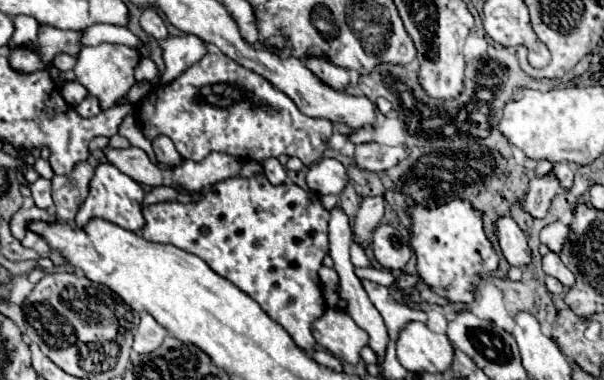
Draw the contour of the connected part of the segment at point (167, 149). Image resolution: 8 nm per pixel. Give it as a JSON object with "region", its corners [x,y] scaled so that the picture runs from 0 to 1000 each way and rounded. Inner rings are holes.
{"region":[[[260,358],[250,379],[253,379],[253,395],[257,395],[260,426],[276,432],[276,437],[283,437],[283,442],[290,442],[290,437],[296,437],[296,426],[303,426],[303,416],[296,411],[296,400],[293,400],[290,379],[283,374],[283,363],[276,363],[276,358]]]}

